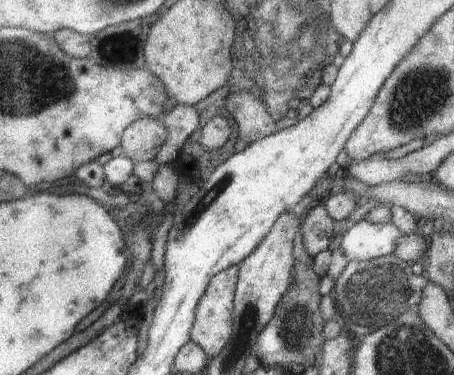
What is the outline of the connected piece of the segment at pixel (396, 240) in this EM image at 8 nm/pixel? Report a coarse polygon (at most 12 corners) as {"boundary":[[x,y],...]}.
{"boundary":[[361,220],[342,234],[350,261],[393,254],[404,233]]}

